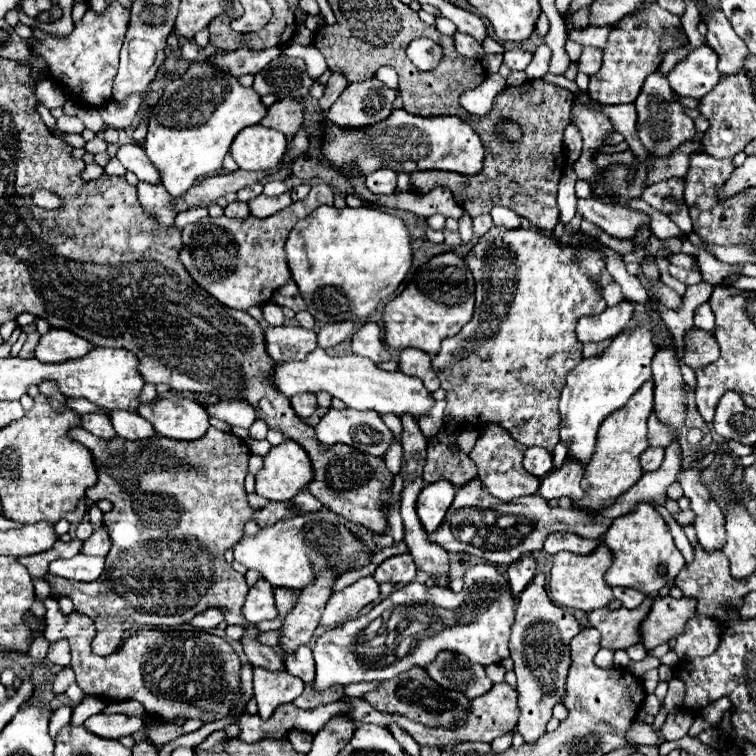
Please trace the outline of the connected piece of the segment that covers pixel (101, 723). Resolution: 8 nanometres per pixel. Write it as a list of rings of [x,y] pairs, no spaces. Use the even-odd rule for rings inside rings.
[[[94,714],[84,722],[84,728],[88,728],[92,734],[102,736],[102,738],[122,738],[122,736],[132,736],[144,726],[142,718],[126,716],[126,714]]]

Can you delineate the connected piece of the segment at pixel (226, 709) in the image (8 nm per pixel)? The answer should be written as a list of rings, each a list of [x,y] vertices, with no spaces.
[[[52,596],[44,600],[44,606],[44,636],[48,640],[66,638],[70,642],[76,684],[90,696],[100,696],[108,702],[138,700],[150,718],[170,724],[178,718],[198,718],[204,724],[218,722],[234,712],[242,700],[240,658],[222,636],[204,630],[138,630],[126,638],[120,650],[102,658],[90,650],[94,638],[94,622],[90,616],[80,612],[64,614]]]

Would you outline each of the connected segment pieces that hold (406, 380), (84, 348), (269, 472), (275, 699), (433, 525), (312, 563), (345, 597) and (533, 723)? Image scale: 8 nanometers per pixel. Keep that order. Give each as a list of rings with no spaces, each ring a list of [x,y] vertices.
[[[316,348],[306,360],[302,362],[284,362],[274,366],[274,384],[284,396],[294,396],[300,392],[328,392],[334,398],[340,398],[346,406],[354,410],[376,410],[378,414],[394,414],[402,418],[404,414],[410,414],[416,422],[426,416],[436,400],[432,394],[424,388],[422,380],[416,376],[408,376],[400,370],[386,372],[378,368],[372,360],[360,358],[360,356],[342,356],[332,358],[322,348]]]
[[[50,328],[48,334],[44,334],[36,346],[36,352],[34,356],[40,360],[40,362],[54,362],[54,364],[60,364],[64,360],[76,360],[76,358],[82,358],[86,356],[94,346],[64,330],[64,328]]]
[[[284,440],[266,454],[264,466],[256,474],[256,494],[274,502],[288,502],[302,492],[308,482],[312,482],[312,462],[308,454],[294,440]]]
[[[260,666],[254,668],[254,698],[258,702],[258,714],[264,720],[268,720],[272,716],[272,712],[274,712],[276,706],[286,704],[286,702],[292,702],[294,698],[298,698],[302,694],[302,690],[304,690],[304,682],[300,678],[288,674],[286,670],[272,672],[272,670],[264,670]]]
[[[438,480],[422,488],[416,510],[426,532],[434,532],[440,526],[440,522],[446,516],[446,510],[454,500],[454,494],[456,494],[456,488],[448,480]]]
[[[322,508],[318,512],[278,520],[274,526],[260,528],[256,536],[242,538],[234,546],[234,560],[244,564],[248,570],[258,570],[272,586],[306,588],[328,568],[334,570],[334,576],[342,576],[344,572],[368,566],[372,562],[372,552],[364,548],[350,528],[342,524],[342,518],[336,512]]]
[[[372,576],[362,578],[354,582],[352,586],[346,586],[342,592],[334,592],[326,604],[326,610],[322,614],[320,626],[334,628],[338,624],[344,624],[360,614],[360,610],[372,602],[376,602],[380,596],[378,584]]]
[[[538,572],[528,588],[520,594],[510,634],[510,652],[514,660],[514,672],[518,676],[518,706],[522,712],[516,730],[522,734],[526,744],[534,744],[540,736],[546,734],[546,724],[552,718],[552,708],[560,702],[564,692],[564,676],[568,672],[570,660],[568,644],[572,636],[580,632],[576,616],[564,608],[558,608],[548,598],[544,584],[546,578],[542,572]]]

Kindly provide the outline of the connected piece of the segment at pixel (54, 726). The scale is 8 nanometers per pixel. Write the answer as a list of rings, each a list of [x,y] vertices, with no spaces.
[[[60,706],[58,710],[52,712],[50,722],[48,722],[48,730],[50,730],[52,738],[56,738],[56,734],[60,732],[60,728],[70,722],[70,716],[72,716],[72,708],[70,706]]]

